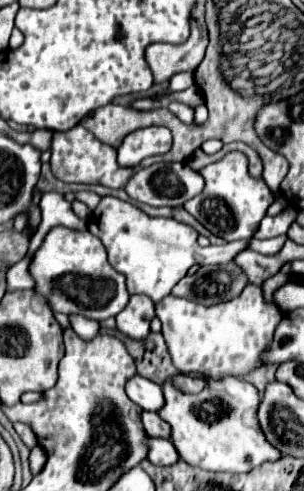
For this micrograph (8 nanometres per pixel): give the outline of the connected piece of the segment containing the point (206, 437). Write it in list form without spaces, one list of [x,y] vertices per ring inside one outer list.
[[[168,377],[168,379],[162,383],[162,391],[164,391],[164,399],[166,399],[166,403],[164,403],[164,407],[158,411],[158,415],[170,425],[170,429],[172,429],[172,433],[170,433],[170,441],[172,441],[172,445],[176,447],[180,459],[184,459],[186,463],[196,465],[196,467],[204,467],[206,471],[246,473],[246,471],[250,471],[252,467],[258,467],[258,463],[264,463],[264,461],[268,461],[268,459],[276,459],[276,457],[280,457],[280,453],[276,451],[276,447],[272,447],[272,445],[264,439],[264,433],[260,431],[260,425],[256,423],[256,407],[260,405],[260,393],[258,393],[258,389],[256,389],[254,385],[250,385],[250,383],[246,383],[246,381],[238,379],[238,377],[226,377],[224,383],[222,383],[222,381],[212,381],[212,383],[208,383],[208,387],[204,387],[200,393],[184,393],[184,391],[180,391],[178,387],[174,387],[172,377]]]

